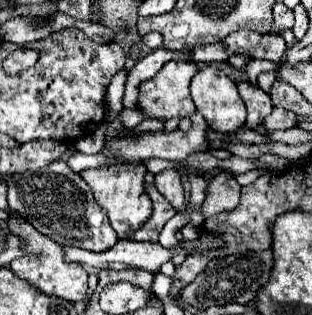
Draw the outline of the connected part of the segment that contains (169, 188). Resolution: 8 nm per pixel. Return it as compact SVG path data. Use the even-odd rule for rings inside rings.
M162 170L154 176L154 186L156 190L176 208L176 210L182 210L184 204L186 204L186 198L184 198L184 188L182 188L182 180L180 180L180 174L176 170Z

